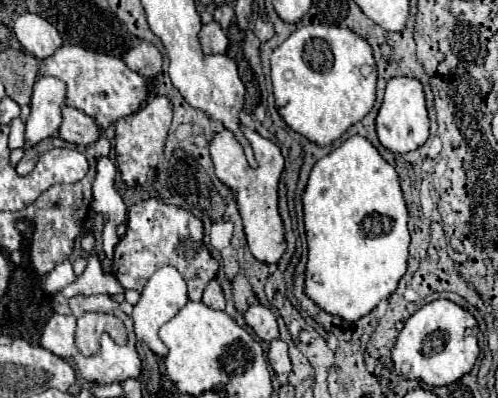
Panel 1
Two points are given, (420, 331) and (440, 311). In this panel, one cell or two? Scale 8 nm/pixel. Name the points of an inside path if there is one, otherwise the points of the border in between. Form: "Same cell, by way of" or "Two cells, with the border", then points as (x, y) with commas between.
Same cell, by way of (421, 323)

